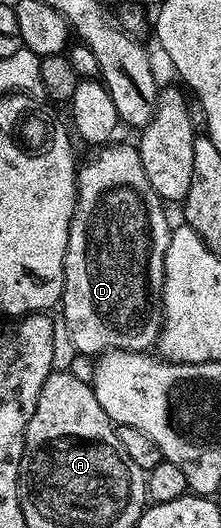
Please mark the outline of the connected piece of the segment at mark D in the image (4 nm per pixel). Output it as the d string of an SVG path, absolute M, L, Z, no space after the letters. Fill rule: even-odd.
M108 143L97 148L76 174L76 210L70 223L64 260L62 319L70 331L77 354L99 355L107 349L143 353L159 342L164 300L164 260L173 226L168 225L165 202L150 187L142 168L139 148Z

